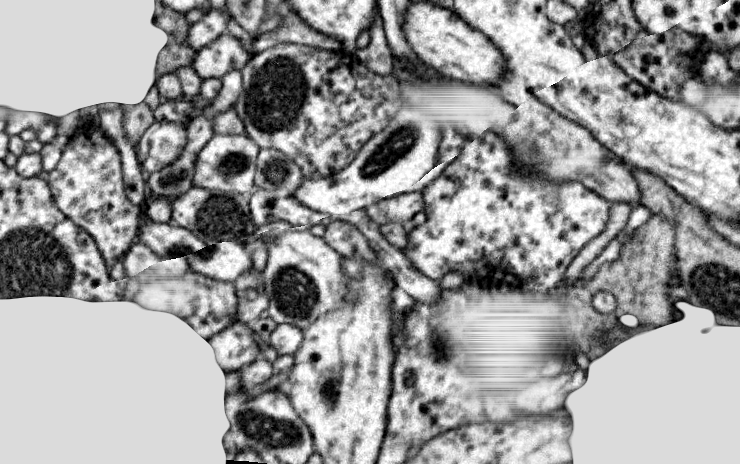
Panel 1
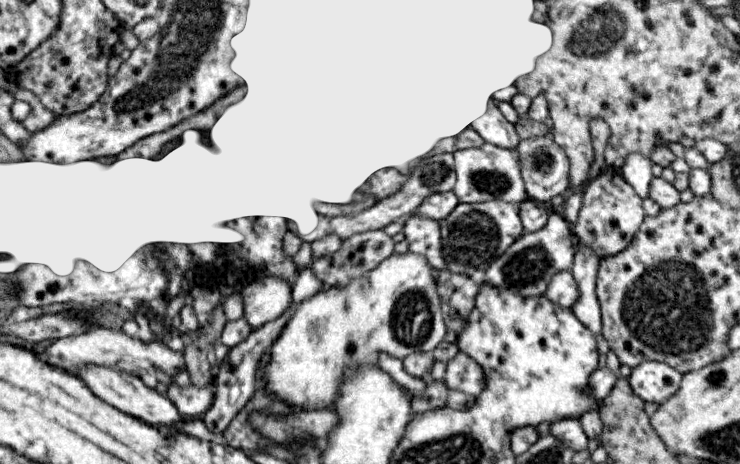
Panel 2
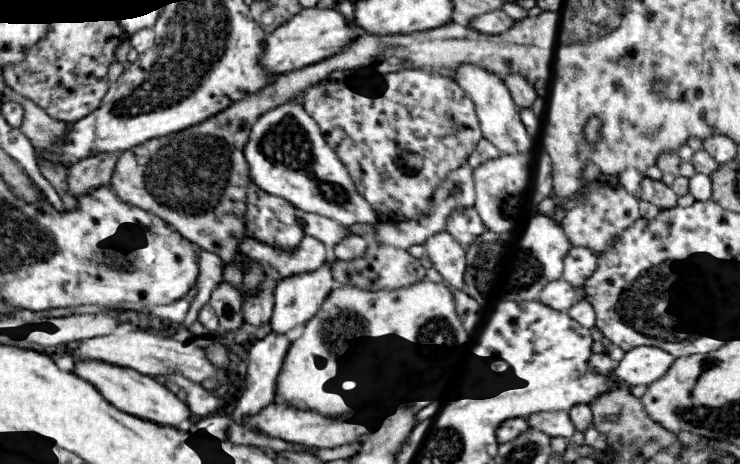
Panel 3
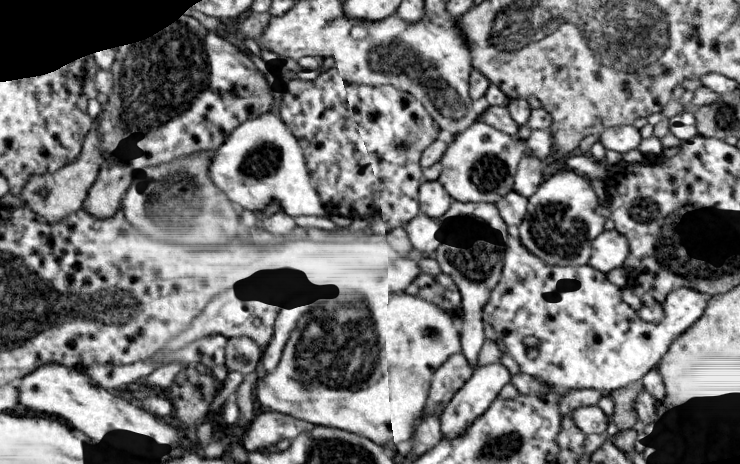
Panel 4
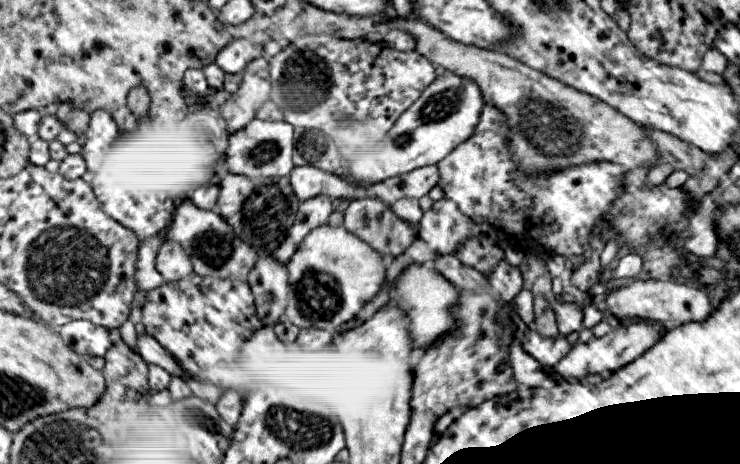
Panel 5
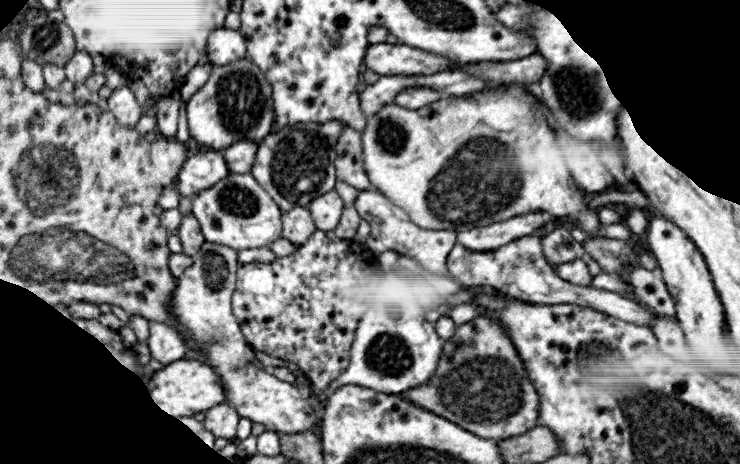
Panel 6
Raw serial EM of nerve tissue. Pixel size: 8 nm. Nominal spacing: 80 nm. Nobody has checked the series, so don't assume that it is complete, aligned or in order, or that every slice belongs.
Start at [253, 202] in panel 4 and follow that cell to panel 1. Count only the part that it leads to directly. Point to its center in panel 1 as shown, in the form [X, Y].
[403, 153]

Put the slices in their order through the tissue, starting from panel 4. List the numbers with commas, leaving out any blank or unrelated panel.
4, 6, 3, 2, 5, 1

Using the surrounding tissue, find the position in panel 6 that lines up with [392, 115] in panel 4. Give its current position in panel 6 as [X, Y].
[262, 306]

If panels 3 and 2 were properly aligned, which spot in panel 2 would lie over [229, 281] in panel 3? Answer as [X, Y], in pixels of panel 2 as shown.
[210, 283]

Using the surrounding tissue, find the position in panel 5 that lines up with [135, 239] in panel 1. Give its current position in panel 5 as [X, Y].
[175, 232]

